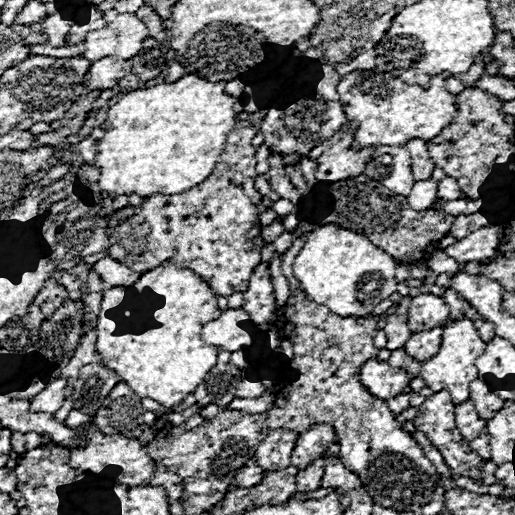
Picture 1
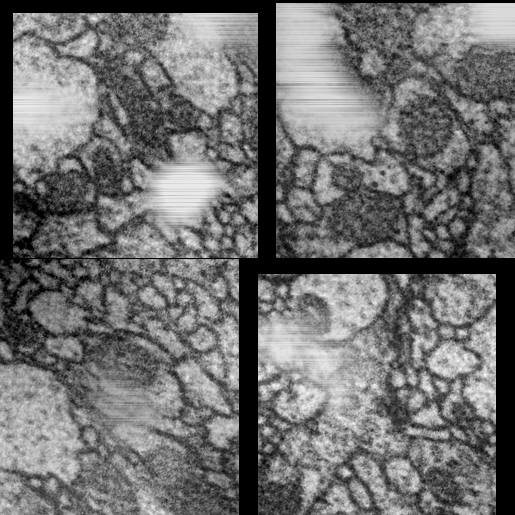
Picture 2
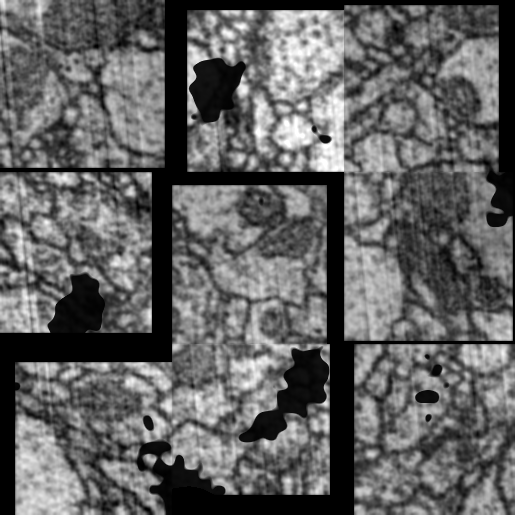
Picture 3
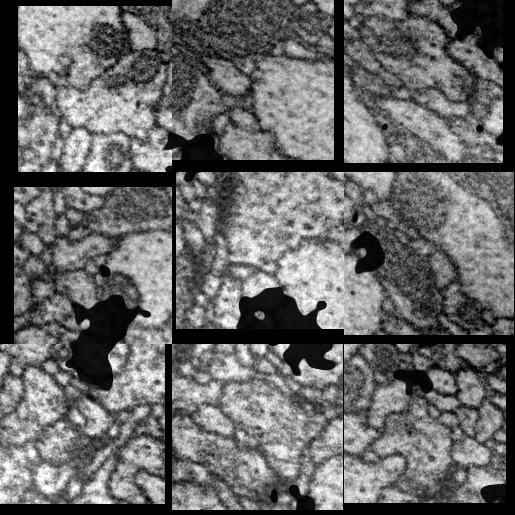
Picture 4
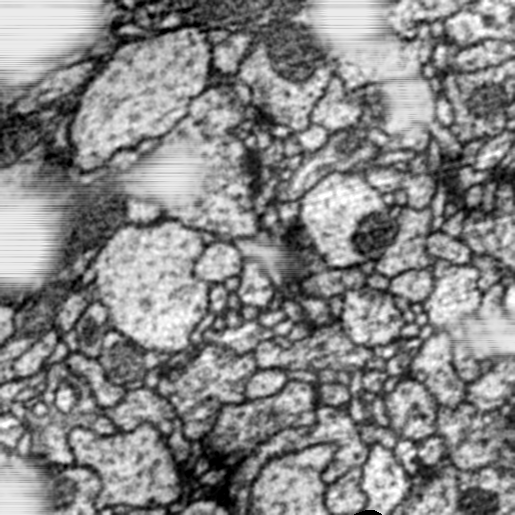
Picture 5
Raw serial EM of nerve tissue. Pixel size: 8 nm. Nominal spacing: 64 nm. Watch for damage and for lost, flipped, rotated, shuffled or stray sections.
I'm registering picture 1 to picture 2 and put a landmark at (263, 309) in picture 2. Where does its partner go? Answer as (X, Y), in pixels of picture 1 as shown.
(419, 288)

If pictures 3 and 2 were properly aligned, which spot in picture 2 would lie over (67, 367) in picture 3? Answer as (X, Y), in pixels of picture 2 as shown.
(77, 322)

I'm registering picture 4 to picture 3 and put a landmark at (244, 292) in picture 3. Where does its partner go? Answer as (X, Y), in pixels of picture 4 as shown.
(87, 123)

